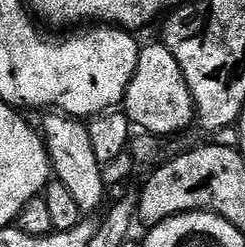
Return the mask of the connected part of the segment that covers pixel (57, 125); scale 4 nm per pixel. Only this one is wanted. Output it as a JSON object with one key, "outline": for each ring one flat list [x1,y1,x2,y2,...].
{"outline":[[56,112,46,113,42,118,45,119,39,122,39,133,49,153,49,165,56,181,70,190,82,215,93,216,97,209,102,209,101,201,105,198,107,187,103,182,103,164,96,158,91,145,88,125,82,119]]}

